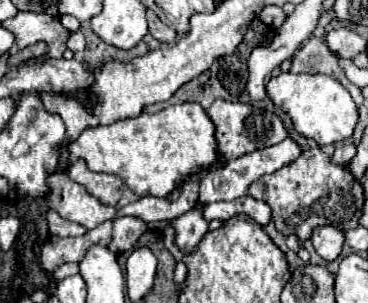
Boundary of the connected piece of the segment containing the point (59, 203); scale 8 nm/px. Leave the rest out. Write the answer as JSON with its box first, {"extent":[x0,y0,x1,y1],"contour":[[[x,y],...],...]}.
{"extent":[46,170,116,230],"contour":[[[64,170],[50,174],[46,184],[50,184],[50,196],[46,196],[48,208],[56,210],[66,220],[86,226],[88,230],[112,220],[116,214],[116,208],[106,206],[98,198],[90,196],[80,184],[72,182]]]}

